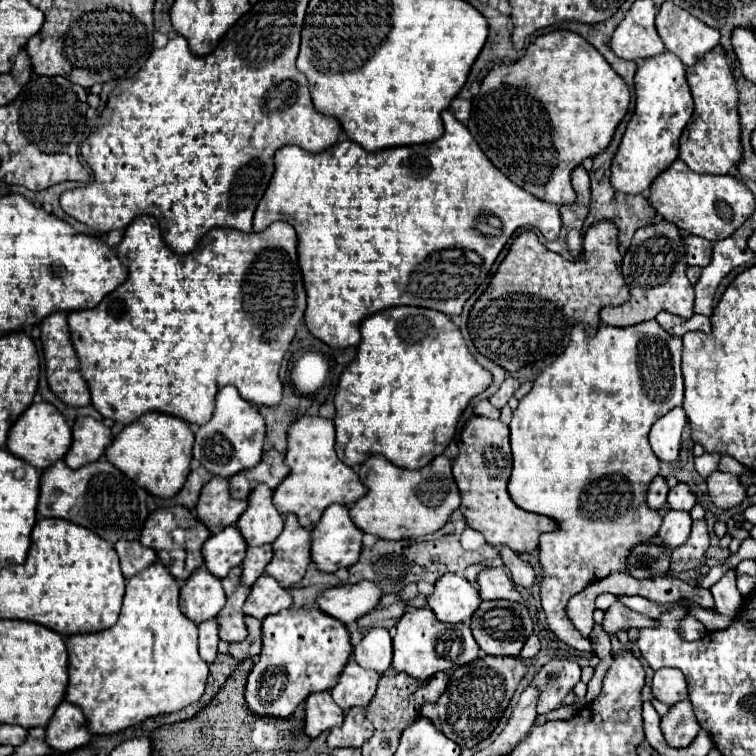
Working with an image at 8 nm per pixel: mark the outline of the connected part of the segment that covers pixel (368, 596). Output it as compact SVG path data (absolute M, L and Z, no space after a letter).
M359 581L355 585L331 587L317 597L317 607L341 623L357 621L373 611L383 597L383 591L371 581Z

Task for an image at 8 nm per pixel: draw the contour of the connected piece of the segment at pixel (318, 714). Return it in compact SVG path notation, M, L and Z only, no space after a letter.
M329 691L311 693L305 701L305 711L305 733L309 737L317 737L321 731L343 723L343 711L333 703Z

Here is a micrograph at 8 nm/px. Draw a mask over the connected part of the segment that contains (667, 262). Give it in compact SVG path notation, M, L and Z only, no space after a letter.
M661 221L657 225L641 227L631 247L627 249L621 265L621 273L625 277L627 287L631 289L631 299L617 307L603 307L601 309L601 321L613 327L627 327L641 321L655 319L659 311L669 311L675 315L683 315L689 319L693 315L693 285L689 283L685 271L687 271L687 255L685 255L685 243L681 229L675 223Z

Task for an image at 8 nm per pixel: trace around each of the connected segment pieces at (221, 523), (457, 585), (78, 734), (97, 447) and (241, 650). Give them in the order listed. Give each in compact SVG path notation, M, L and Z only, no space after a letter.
M213 477L201 489L201 497L197 503L197 517L209 527L211 533L219 533L241 517L247 509L247 501L231 499L229 479Z
M447 573L435 583L435 591L427 597L429 609L445 623L469 623L481 603L479 591L461 575Z
M63 701L57 707L53 719L45 729L45 735L47 743L55 751L73 751L77 747L89 745L89 741L93 739L93 733L87 727L87 719L81 707L69 701Z
M77 417L73 425L73 445L65 455L65 463L79 469L91 461L97 461L111 443L111 429L93 417Z
M247 617L245 625L249 629L247 639L229 645L229 653L239 661L247 659L247 657L257 657L261 653L261 621Z

